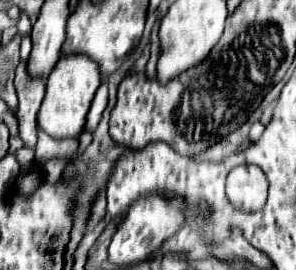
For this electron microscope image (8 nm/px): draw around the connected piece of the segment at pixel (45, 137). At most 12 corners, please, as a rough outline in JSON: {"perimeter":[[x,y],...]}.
{"perimeter":[[37,128],[35,160],[73,156],[77,140],[55,140]]}

